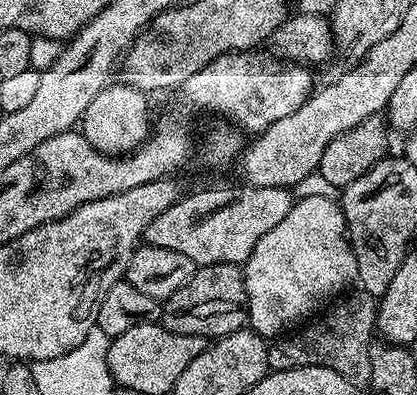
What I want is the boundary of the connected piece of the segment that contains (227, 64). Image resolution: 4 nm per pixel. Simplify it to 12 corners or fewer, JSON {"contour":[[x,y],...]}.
{"contour":[[232,51],[185,79],[187,105],[251,135],[293,115],[310,68]]}

